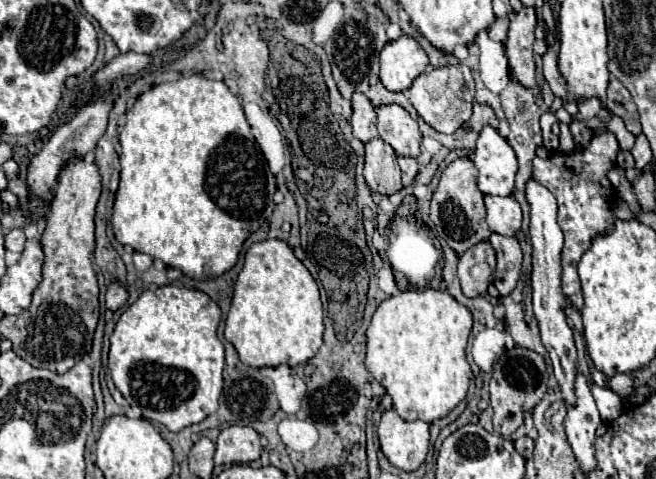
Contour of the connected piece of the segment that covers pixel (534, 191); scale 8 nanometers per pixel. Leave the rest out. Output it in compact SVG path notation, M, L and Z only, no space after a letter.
M529 179L525 187L527 203L531 207L531 243L533 243L533 309L535 317L539 321L539 331L545 349L549 351L551 363L553 363L553 373L557 377L561 395L567 403L567 407L575 407L575 375L577 375L577 349L573 341L573 331L567 325L565 319L565 299L559 287L559 251L563 249L563 233L557 225L557 199L553 193L543 187L539 181Z

